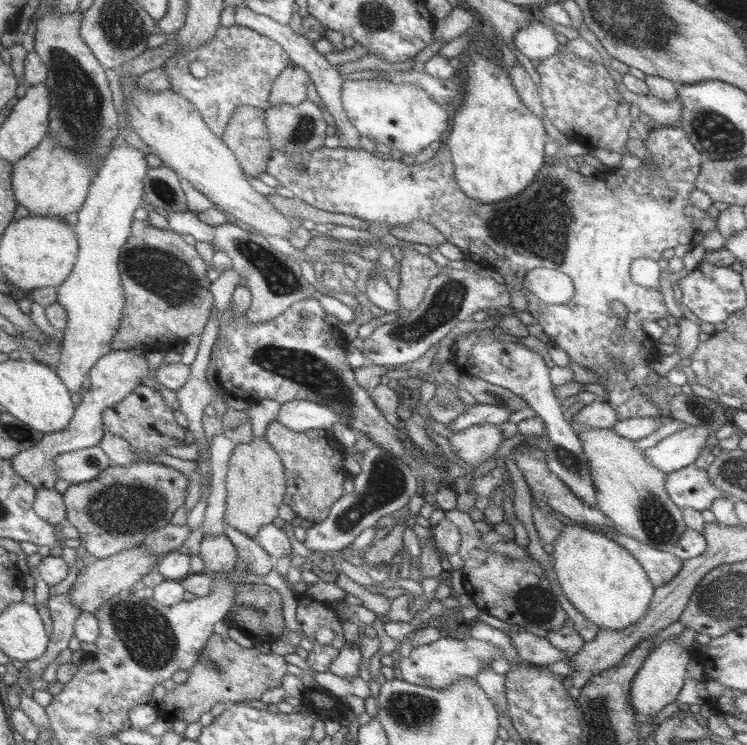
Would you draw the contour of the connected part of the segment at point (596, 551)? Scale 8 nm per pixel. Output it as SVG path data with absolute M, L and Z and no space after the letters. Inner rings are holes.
M566 523L565 529L557 536L553 546L551 559L557 576L556 582L562 587L562 592L570 604L588 622L595 624L601 630L620 631L638 623L646 615L655 589L644 568L628 550L624 549L624 546L578 523Z

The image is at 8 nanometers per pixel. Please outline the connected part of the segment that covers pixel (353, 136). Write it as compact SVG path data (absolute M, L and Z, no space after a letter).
M237 2L236 6L236 24L251 28L254 32L259 32L262 36L267 36L268 38L275 40L284 49L284 52L289 54L289 59L296 67L302 68L304 72L308 72L308 76L310 76L311 83L314 84L314 88L316 88L316 94L320 97L322 105L325 106L326 110L334 118L336 124L335 134L339 137L340 148L358 150L360 148L359 139L361 136L344 113L341 102L341 89L344 76L340 75L338 68L332 66L324 55L318 52L314 45L312 45L312 40L304 37L304 34L295 32L289 24L285 25L268 18L266 15L258 14L253 10L250 10L243 3Z

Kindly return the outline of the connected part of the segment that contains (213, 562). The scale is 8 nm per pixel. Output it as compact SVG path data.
M224 534L202 539L198 556L204 561L205 573L230 573L238 563L237 551Z

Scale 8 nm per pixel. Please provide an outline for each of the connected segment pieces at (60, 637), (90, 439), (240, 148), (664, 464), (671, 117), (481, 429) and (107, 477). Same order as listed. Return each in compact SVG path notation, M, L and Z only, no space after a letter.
M70 592L59 596L50 595L48 599L47 607L52 618L54 630L50 634L46 652L40 658L24 664L28 668L28 672L30 672L30 683L32 680L42 678L42 673L46 670L46 667L55 662L56 658L66 648L69 648L68 643L74 637L75 622L78 616L82 614L82 611L76 609L76 605L72 604L68 594Z
M110 350L90 369L87 376L91 382L90 388L87 391L84 390L80 395L80 404L75 405L75 411L68 426L60 432L44 434L40 442L10 458L13 471L20 473L20 476L35 486L37 490L54 488L54 483L58 480L54 471L55 458L65 452L74 452L99 444L105 433L104 410L126 398L142 382L142 379L148 376L148 373L148 362L144 354L136 356L130 351Z
M252 106L236 108L221 140L236 156L246 176L257 177L265 171L271 144L264 111Z
M687 426L643 451L654 468L670 474L692 465L700 451L707 446L706 439L712 434L711 426Z
M621 82L616 83L616 89L626 103L638 106L638 110L648 116L652 128L662 129L662 126L679 128L681 126L682 103L680 103L680 99L664 102L654 96L632 94Z
M477 424L454 432L449 438L453 454L466 464L477 467L488 458L496 457L495 452L502 444L502 431L499 425Z
M139 459L126 466L108 466L94 480L71 484L62 494L66 523L79 530L87 555L109 558L142 546L147 534L170 524L174 512L184 505L186 488L188 477L168 464Z

